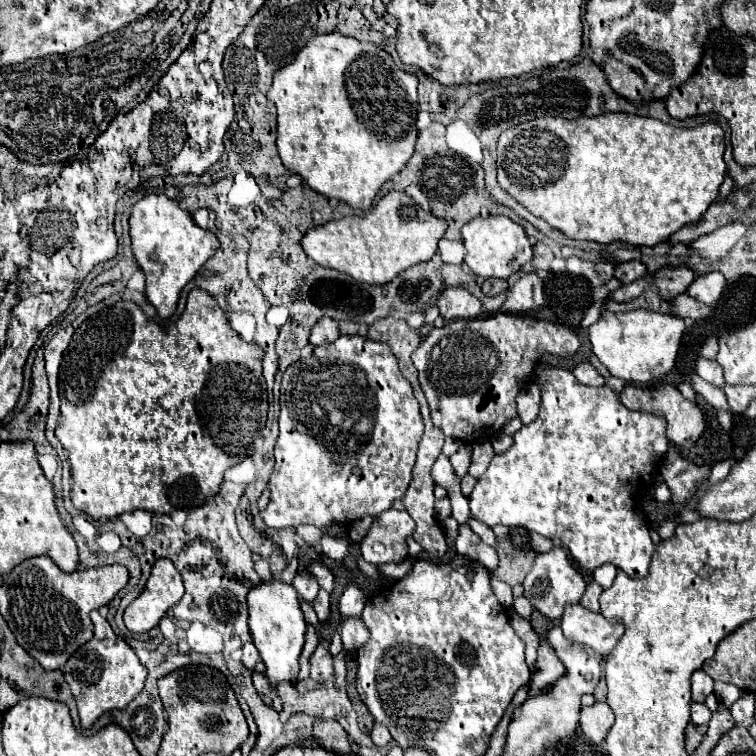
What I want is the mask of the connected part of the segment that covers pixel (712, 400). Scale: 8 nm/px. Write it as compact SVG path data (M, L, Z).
M696 374L692 376L692 388L694 388L710 406L714 406L716 410L724 410L724 412L728 412L728 414L734 416L734 412L730 410L730 406L728 406L728 402L726 402L726 394L724 394L722 388L704 382L704 380L702 380L700 376L696 376Z

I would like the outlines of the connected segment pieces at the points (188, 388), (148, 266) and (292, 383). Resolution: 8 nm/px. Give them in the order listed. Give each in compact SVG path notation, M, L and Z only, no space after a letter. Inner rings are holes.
M192 288L188 296L188 304L184 314L170 326L160 326L158 322L146 318L142 308L134 302L116 302L110 308L104 308L98 314L92 314L88 320L80 324L74 332L72 342L64 350L62 364L60 364L60 420L56 426L56 436L64 450L68 452L68 462L72 468L72 504L74 508L86 512L94 520L102 518L116 518L124 512L132 510L146 510L152 514L170 514L172 510L192 510L206 502L206 498L216 496L224 472L242 462L250 456L254 438L262 432L266 424L268 412L268 396L266 396L266 382L262 376L262 352L260 350L240 350L240 336L228 324L226 312L218 306L218 302L208 296L208 292L200 288Z
M150 194L132 206L130 238L138 266L146 274L146 296L160 318L174 314L182 288L220 248L220 240L210 230L200 228L190 212L182 210L174 200L168 200L162 194Z
M340 336L338 340L330 342L330 344L322 344L314 350L314 354L310 358L302 358L294 364L290 364L284 372L282 378L282 388L280 388L280 436L276 442L276 450L274 450L274 458L276 458L276 466L274 472L270 476L270 504L266 506L266 510L262 510L262 518L266 522L266 526L270 528L284 528L284 526L300 526L300 524L312 524L312 526L328 526L332 522L338 524L346 524L350 520L350 524L366 514L370 516L378 516L380 512L388 510L392 506L394 500L402 498L410 478L412 478L412 468L416 462L416 452L418 452L418 444L424 432L424 424L420 418L420 410L418 410L418 400L412 394L412 386L402 378L400 368L398 368L398 360L392 354L392 350L388 348L388 344L384 342L372 342L366 336Z

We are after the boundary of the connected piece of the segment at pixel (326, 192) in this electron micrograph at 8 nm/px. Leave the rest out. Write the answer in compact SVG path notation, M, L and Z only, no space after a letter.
M322 34L312 38L296 56L294 62L286 64L284 68L274 72L274 82L272 88L268 90L268 98L276 104L278 110L278 138L276 138L276 146L280 152L280 158L284 162L284 166L290 172L296 172L302 176L304 184L308 184L312 190L316 190L318 194L326 196L326 198L338 198L342 202L348 202L352 208L358 210L368 210L378 194L378 190L382 188L384 182L388 182L396 172L400 172L408 160L414 154L414 144L418 138L418 126L416 126L416 116L418 116L418 78L416 74L404 72L396 66L394 58L384 52L380 46L372 44L372 42L360 42L356 38L348 38L342 34Z

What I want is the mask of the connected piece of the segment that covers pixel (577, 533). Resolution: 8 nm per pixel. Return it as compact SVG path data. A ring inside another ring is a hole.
M536 362L532 384L540 386L540 414L532 424L522 426L514 434L514 444L500 456L492 458L488 470L480 476L470 494L472 516L492 526L524 526L546 538L560 538L570 556L584 570L594 570L606 562L622 568L628 576L648 576L654 554L650 540L650 524L636 504L638 492L652 484L658 464L668 450L664 416L648 412L632 412L618 402L608 386L592 388L580 384L572 370Z

